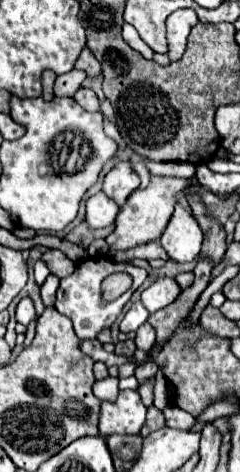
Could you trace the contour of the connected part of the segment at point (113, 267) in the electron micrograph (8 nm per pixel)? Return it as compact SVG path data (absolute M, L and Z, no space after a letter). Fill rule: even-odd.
M86 257L80 263L76 263L76 269L74 269L72 275L68 275L68 277L64 277L60 281L54 307L72 321L78 339L94 339L100 329L110 327L118 319L118 315L122 313L122 307L126 305L126 301L130 299L130 295L144 283L146 277L148 277L146 269L136 267L136 265L128 263L128 261L112 261L108 257ZM116 271L130 273L132 279L134 279L134 283L132 283L132 287L124 295L120 295L118 299L114 299L110 303L104 303L102 293L100 293L100 283L104 281L104 277L108 277L110 273L116 273Z

